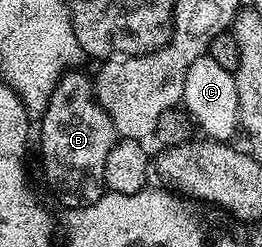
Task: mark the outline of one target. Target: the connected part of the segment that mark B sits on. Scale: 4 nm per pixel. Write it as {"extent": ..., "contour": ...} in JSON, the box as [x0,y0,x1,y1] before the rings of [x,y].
{"extent":[40,71,118,211],"contour":[[[76,71],[65,72],[64,76],[60,78],[60,81],[54,87],[54,91],[50,95],[48,100],[48,107],[44,110],[40,121],[40,161],[44,164],[44,177],[48,180],[48,185],[52,188],[52,193],[65,205],[65,210],[75,211],[78,209],[84,209],[88,205],[98,203],[98,199],[103,197],[106,190],[104,187],[104,172],[106,171],[106,155],[110,155],[110,151],[116,145],[118,140],[118,134],[116,131],[116,122],[110,119],[110,115],[104,109],[104,106],[100,104],[96,96],[96,87],[91,76],[87,77],[84,73],[72,73]]]}

